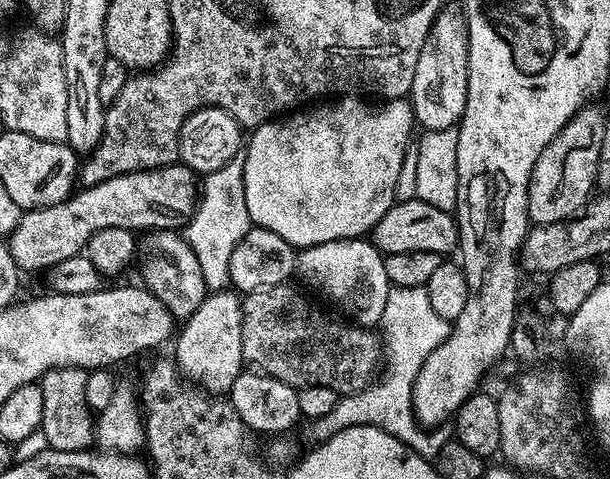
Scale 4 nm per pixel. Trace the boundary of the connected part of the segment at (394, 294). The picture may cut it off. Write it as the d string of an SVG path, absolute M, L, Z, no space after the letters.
M424 285L390 288L379 322L380 340L388 346L388 361L393 361L389 369L393 369L393 373L413 373L413 369L420 370L427 355L431 355L431 351L435 351L444 343L450 328L450 322L435 315L431 308L431 299L427 299Z

